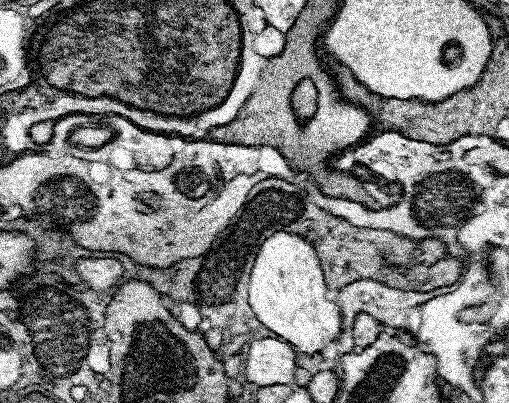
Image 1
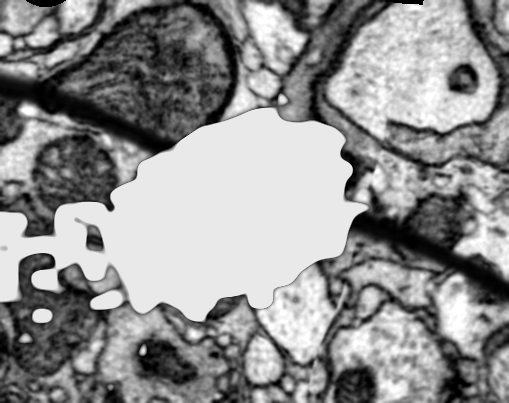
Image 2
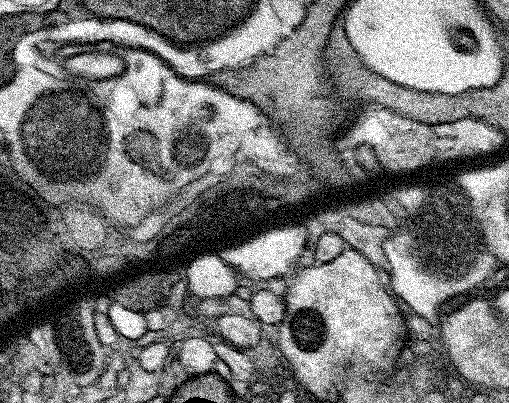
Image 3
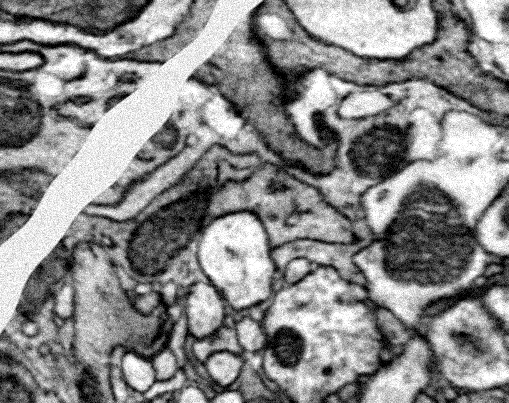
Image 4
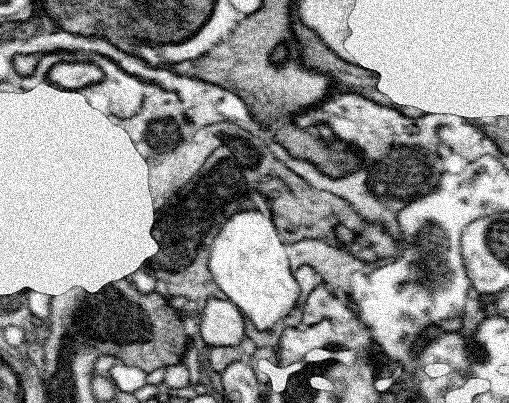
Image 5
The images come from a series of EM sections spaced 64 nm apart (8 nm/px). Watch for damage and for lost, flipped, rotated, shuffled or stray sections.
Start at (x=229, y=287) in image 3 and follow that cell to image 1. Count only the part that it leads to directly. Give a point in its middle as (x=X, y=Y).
(x=271, y=363)

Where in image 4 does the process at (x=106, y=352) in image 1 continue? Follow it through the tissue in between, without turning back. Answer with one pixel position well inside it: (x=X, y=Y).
(x=64, y=304)

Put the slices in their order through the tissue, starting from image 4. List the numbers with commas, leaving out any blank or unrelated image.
4, 3, 2, 5, 1

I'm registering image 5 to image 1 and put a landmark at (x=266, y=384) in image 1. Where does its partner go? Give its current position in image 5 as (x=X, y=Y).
(x=219, y=342)

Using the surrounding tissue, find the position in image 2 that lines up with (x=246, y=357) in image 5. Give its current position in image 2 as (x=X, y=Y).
(x=288, y=391)

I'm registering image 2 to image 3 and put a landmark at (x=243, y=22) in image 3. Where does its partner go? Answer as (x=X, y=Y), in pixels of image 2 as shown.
(x=220, y=105)

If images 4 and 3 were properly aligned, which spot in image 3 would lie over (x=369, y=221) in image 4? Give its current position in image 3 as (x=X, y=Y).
(x=393, y=205)

